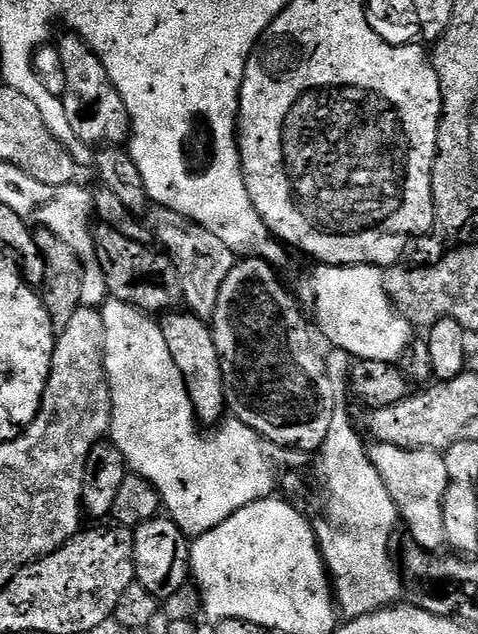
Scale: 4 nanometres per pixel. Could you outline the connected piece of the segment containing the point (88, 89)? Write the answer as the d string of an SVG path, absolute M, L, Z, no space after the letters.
M67 32L57 42L61 66L65 68L65 92L63 107L73 132L85 144L102 148L104 146L123 146L126 138L133 134L131 114L127 110L127 102L121 100L121 92L109 80L109 72L105 72L105 64L89 48L87 41L74 32Z

